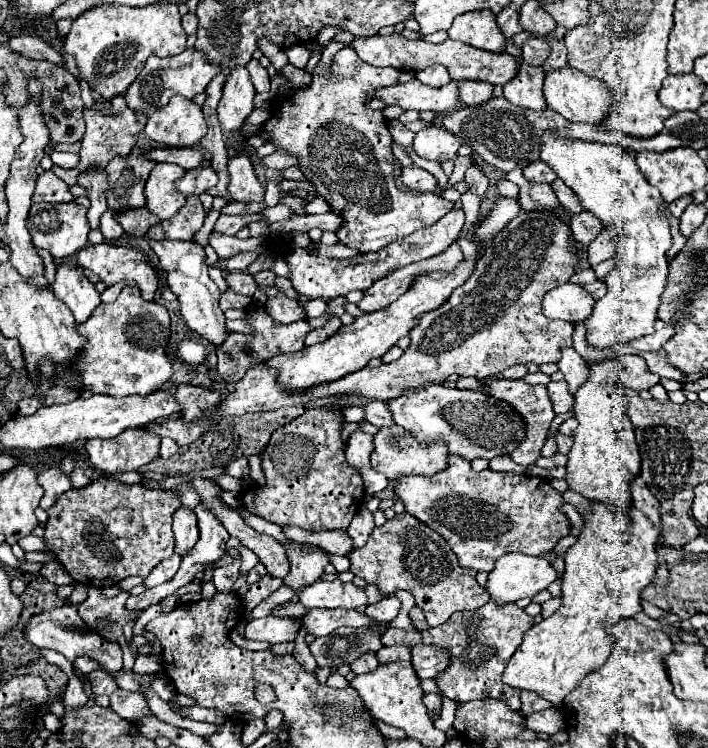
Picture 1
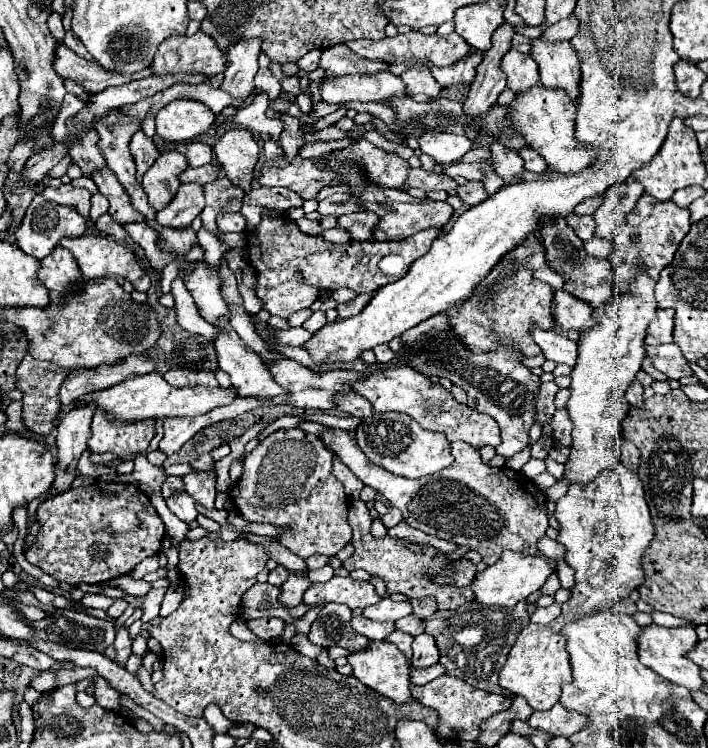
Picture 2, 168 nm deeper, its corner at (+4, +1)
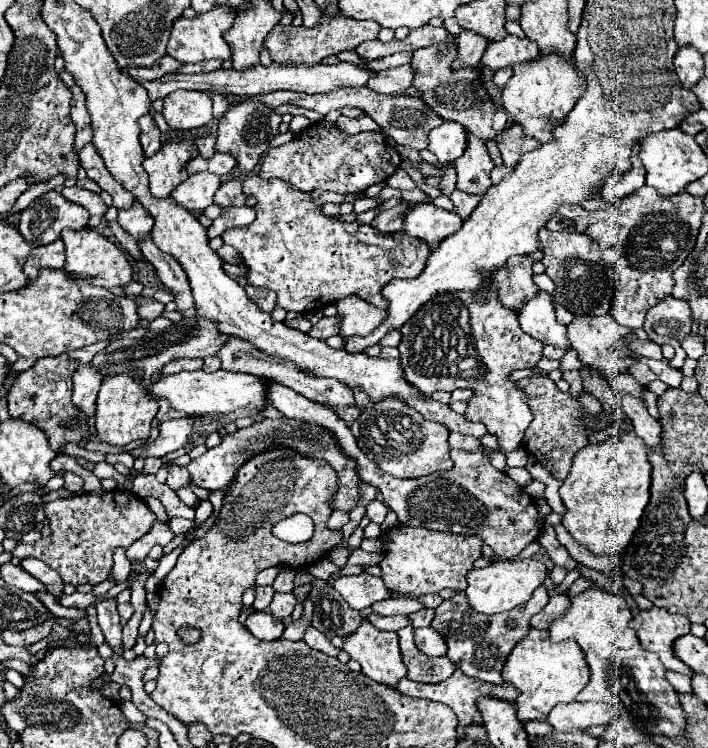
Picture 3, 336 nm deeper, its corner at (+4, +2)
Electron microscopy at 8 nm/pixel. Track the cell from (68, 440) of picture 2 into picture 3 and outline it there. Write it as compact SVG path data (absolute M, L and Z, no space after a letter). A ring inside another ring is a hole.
M83 365L81 371L73 375L73 405L87 417L95 415L95 399L101 387L101 375L91 365Z

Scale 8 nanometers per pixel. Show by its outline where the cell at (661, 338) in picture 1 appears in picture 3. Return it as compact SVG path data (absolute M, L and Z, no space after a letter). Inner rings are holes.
M667 297L665 301L657 303L649 309L643 331L647 337L657 345L671 345L675 349L675 359L669 363L673 369L681 369L685 353L681 349L683 339L691 333L691 319L689 319L689 305L681 299Z

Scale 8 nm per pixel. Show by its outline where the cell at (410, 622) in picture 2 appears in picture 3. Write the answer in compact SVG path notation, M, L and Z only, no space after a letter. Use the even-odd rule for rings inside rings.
M421 609L417 613L411 613L409 619L411 619L411 627L417 629L417 627L429 627L431 621L433 621L433 609Z

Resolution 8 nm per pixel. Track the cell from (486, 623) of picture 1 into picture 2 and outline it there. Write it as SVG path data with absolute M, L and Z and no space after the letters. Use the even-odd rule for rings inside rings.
M465 602L455 610L437 610L425 618L425 632L431 634L441 652L441 664L447 668L445 674L465 680L467 684L485 692L507 694L499 686L499 672L507 660L517 634L529 624L531 614L537 610L535 602L519 602L513 608L487 608L479 602Z

